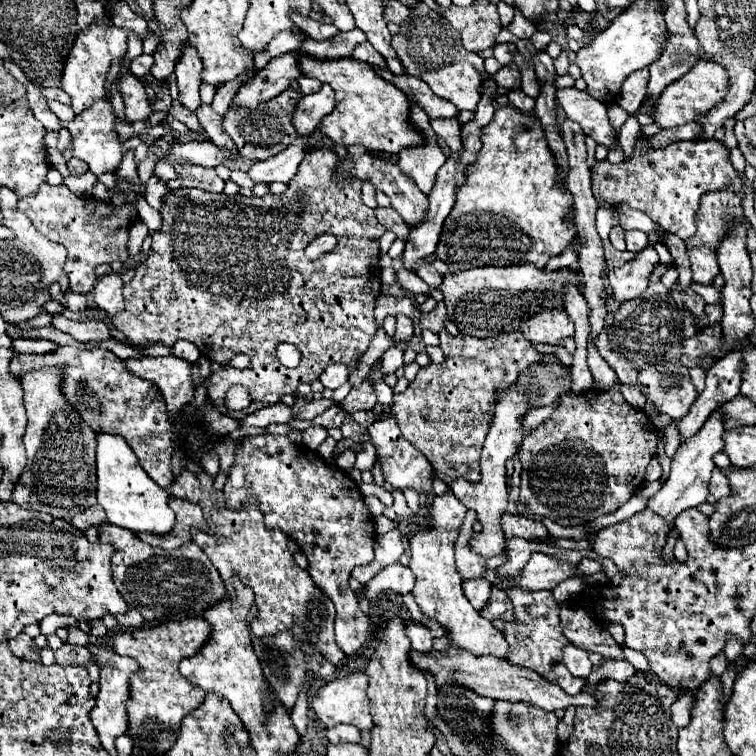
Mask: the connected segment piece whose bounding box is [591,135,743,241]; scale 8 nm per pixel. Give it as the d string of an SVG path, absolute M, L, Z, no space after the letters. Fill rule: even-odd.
M639 135L635 157L631 161L623 161L619 165L611 165L609 161L595 163L591 171L593 171L593 195L597 201L605 201L609 205L627 203L629 207L641 209L667 233L673 233L687 241L697 231L693 215L697 213L699 199L705 191L731 187L737 189L739 195L743 197L741 179L729 163L729 149L723 147L721 141L707 139L671 143L669 147L663 147L663 151L645 151L645 147L647 147L645 135Z

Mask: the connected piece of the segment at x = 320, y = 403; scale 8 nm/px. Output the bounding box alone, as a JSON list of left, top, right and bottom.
[293,397,333,419]

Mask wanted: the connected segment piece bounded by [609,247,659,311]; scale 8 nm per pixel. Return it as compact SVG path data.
M645 247L631 261L627 261L623 267L609 271L609 281L613 287L613 297L611 297L613 311L617 311L617 307L623 301L641 297L645 293L649 275L657 263L659 263L657 251L653 247Z

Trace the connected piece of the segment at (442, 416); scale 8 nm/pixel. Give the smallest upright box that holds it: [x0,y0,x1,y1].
[391,329,545,485]

